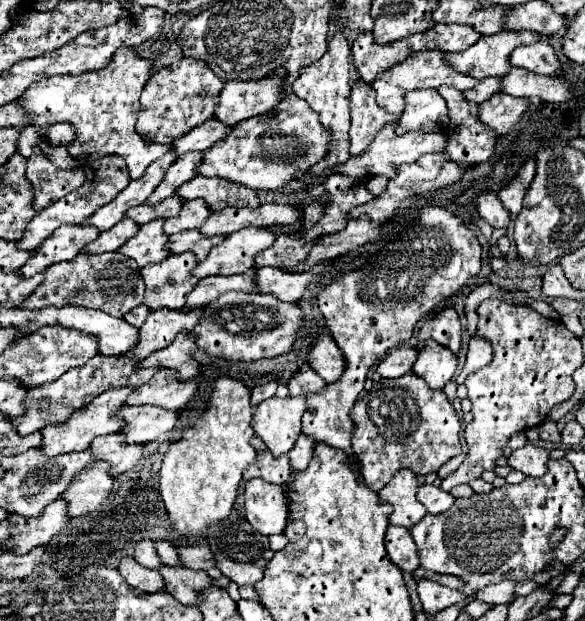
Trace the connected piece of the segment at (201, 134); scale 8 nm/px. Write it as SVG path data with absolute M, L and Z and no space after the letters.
M211 118L207 120L207 124L201 124L199 128L193 128L187 136L183 136L183 140L179 140L179 144L175 144L175 150L181 154L189 152L189 150L207 150L211 148L211 144L223 140L223 136L227 136L233 130L233 126Z

